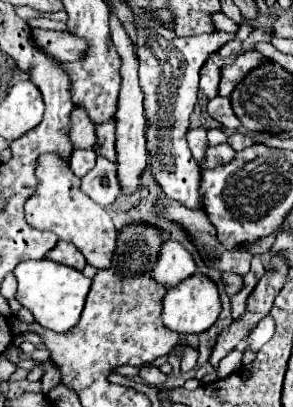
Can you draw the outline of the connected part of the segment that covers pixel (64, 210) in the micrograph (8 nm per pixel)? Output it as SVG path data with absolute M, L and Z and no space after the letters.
M46 152L44 156L38 156L36 180L38 186L34 194L26 200L24 208L28 224L36 230L50 230L58 234L60 240L72 242L84 254L88 264L96 268L108 268L112 252L116 248L116 226L112 224L106 210L100 208L100 204L80 192L80 178L76 178L68 162L56 152Z

